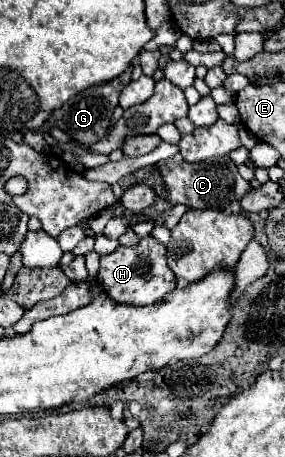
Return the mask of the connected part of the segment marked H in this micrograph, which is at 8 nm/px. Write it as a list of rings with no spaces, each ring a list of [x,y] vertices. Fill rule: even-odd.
[[[152,235],[144,237],[134,247],[118,247],[114,253],[100,259],[98,283],[114,301],[122,305],[152,305],[162,301],[170,291],[176,289],[176,277],[166,263],[166,247]]]

